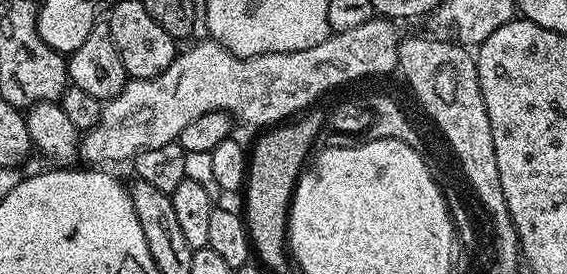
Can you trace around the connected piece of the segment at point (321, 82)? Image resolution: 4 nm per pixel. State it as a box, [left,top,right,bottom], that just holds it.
[79,17,399,165]

